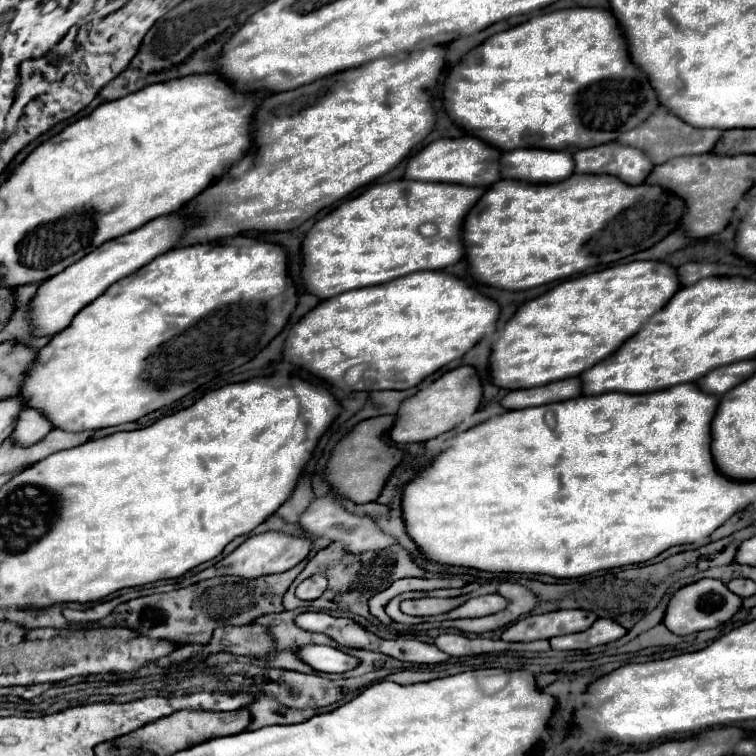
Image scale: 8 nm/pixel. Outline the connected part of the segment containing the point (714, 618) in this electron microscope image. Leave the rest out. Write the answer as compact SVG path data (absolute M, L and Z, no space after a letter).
M700 579L674 593L674 597L670 599L670 605L666 609L664 625L674 635L690 635L690 633L698 633L704 629L714 629L714 627L730 621L738 613L740 607L742 607L742 599L736 593L732 593L722 581Z

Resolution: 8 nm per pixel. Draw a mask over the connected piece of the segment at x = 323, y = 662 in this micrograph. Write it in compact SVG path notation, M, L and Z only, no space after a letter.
M306 645L300 649L300 659L320 673L346 673L360 663L356 657L326 645Z

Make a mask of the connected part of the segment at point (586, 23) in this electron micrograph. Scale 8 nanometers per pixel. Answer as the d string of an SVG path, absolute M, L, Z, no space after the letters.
M572 7L572 9L560 9L560 11L552 11L552 13L544 13L544 15L536 15L530 21L516 25L508 31L496 33L492 37L488 37L482 45L478 45L476 49L472 49L448 75L446 81L446 89L444 89L444 99L446 99L446 109L450 113L450 117L468 131L468 135L480 137L486 143L498 147L500 151L512 151L512 149L520 149L520 147L542 147L542 149L570 149L570 151L578 151L578 149L586 149L586 147L596 147L600 143L608 143L608 141L616 141L622 133L628 133L630 129L642 125L660 105L658 97L656 97L656 89L652 87L648 75L632 61L630 57L630 49L628 49L628 41L624 37L622 27L618 25L616 17L612 15L612 11L608 9L598 9L598 7Z

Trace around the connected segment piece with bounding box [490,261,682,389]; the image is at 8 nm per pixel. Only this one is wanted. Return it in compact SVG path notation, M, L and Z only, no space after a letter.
M632 261L558 283L544 295L526 301L494 337L490 357L494 383L504 389L528 389L568 377L578 377L592 365L616 353L624 341L634 337L642 325L654 313L658 313L676 295L676 291L680 291L680 287L682 283L678 269L666 261Z

